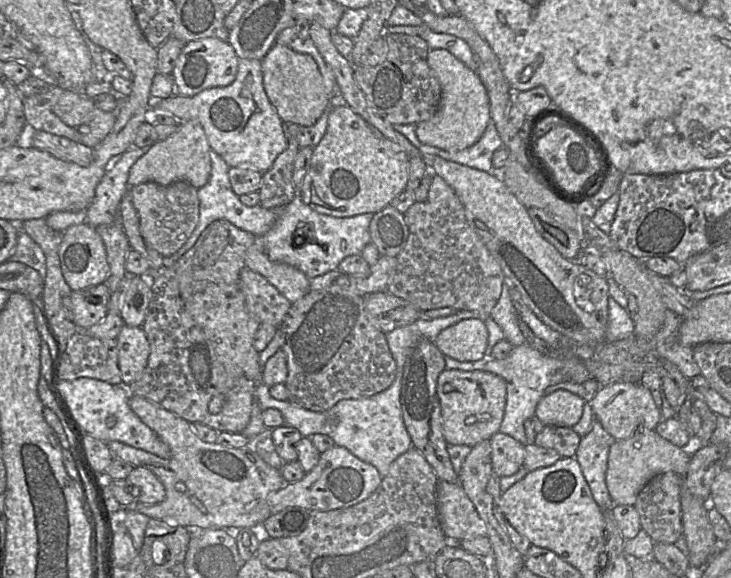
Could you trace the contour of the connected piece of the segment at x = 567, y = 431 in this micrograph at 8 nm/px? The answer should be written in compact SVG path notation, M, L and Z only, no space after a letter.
M545 426L536 435L534 445L554 449L562 458L575 457L580 440L572 428Z

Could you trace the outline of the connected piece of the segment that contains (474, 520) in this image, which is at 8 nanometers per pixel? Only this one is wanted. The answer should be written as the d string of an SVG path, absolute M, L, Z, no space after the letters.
M439 481L437 505L443 532L449 541L487 536L484 520L459 482Z

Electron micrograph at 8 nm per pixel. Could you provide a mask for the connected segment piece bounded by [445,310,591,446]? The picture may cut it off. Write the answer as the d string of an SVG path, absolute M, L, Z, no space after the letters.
M531 310L522 312L521 317L533 334L547 344L550 348L549 352L541 352L528 344L522 344L514 346L510 354L504 359L495 359L485 354L481 360L461 362L445 356L445 362L447 369L487 371L501 376L506 381L506 406L499 431L526 446L528 444L524 422L535 415L536 406L543 397L544 390L552 385L552 389L568 390L582 398L584 392L582 383L591 379L591 374L584 366L582 360L576 356L575 344L573 344L573 347L567 347L567 345L559 346L560 339L568 338L544 324Z

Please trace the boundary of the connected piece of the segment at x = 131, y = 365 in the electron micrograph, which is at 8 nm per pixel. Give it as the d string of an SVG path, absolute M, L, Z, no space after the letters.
M124 325L116 341L122 385L127 388L141 378L148 363L150 345L142 326Z

